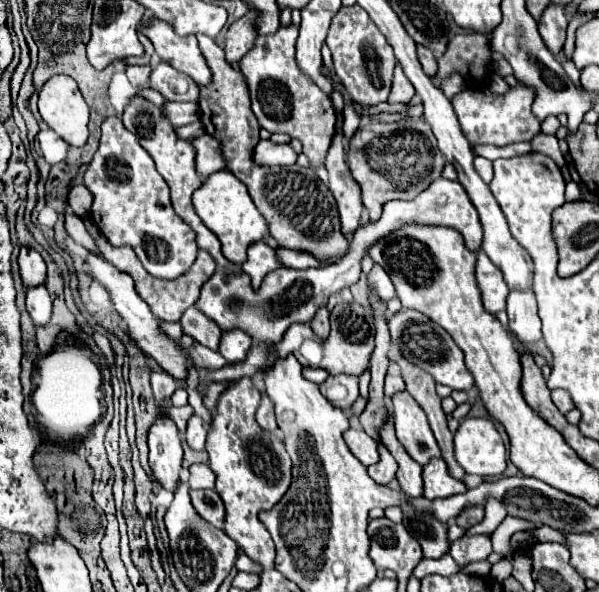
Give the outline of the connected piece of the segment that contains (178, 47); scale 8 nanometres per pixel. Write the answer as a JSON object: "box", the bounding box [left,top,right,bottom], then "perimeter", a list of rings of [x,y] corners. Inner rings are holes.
{"box":[141,18,211,86],"perimeter":[[[153,18],[145,28],[141,28],[141,32],[153,42],[155,52],[161,56],[161,60],[189,74],[199,86],[211,80],[211,70],[207,68],[195,36],[179,36],[169,22],[163,22],[159,18]]]}

